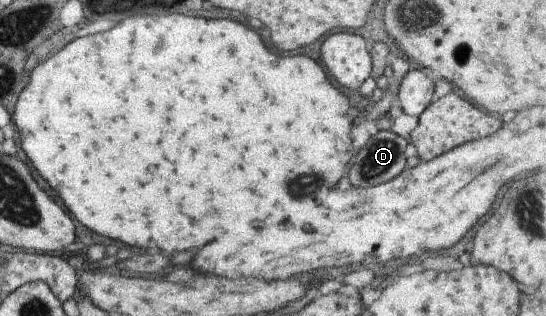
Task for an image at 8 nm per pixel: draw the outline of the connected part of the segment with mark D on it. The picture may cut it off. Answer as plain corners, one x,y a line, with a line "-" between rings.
392,131
374,134
352,156
347,177
353,187
373,187
401,173
405,168
404,148
407,141

